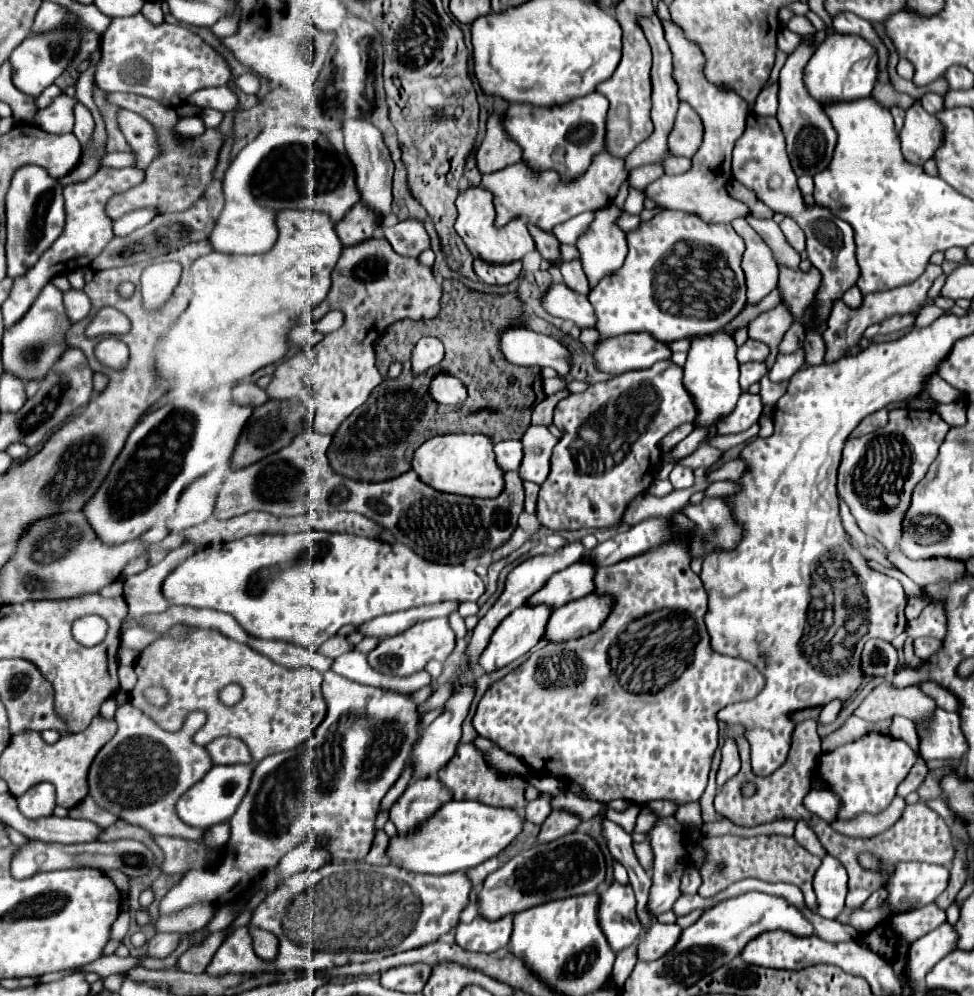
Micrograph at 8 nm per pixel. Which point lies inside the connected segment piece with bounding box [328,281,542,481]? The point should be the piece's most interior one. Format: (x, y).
(382, 434)

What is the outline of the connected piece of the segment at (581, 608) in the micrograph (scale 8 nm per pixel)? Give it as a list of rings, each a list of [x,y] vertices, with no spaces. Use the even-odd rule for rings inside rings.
[[[594,593],[570,601],[568,605],[556,609],[550,615],[544,639],[548,643],[562,643],[596,631],[604,621],[604,615],[608,615],[610,605],[612,605],[610,597],[598,597]]]

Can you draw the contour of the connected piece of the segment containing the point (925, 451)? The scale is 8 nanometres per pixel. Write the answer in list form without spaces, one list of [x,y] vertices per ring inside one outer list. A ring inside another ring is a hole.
[[[902,407],[888,413],[886,427],[862,437],[848,437],[844,443],[838,467],[838,495],[850,507],[858,527],[890,551],[898,547],[900,521],[908,509],[912,489],[936,459],[948,429],[950,425],[936,411]]]

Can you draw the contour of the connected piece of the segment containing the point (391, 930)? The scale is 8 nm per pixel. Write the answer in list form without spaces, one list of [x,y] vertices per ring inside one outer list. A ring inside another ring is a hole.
[[[364,861],[330,863],[318,871],[304,871],[284,881],[274,893],[270,893],[252,913],[252,925],[274,933],[280,941],[274,961],[260,959],[252,949],[252,937],[248,927],[236,929],[224,939],[208,965],[208,975],[226,973],[262,973],[262,971],[320,971],[346,963],[362,963],[380,959],[392,953],[416,949],[438,941],[444,933],[458,925],[458,915],[470,901],[472,883],[464,871],[450,875],[418,875],[408,873],[396,865],[376,867]],[[332,875],[330,897],[330,929],[314,929],[308,941],[290,941],[282,929],[286,909],[302,891],[316,887],[322,879]]]

